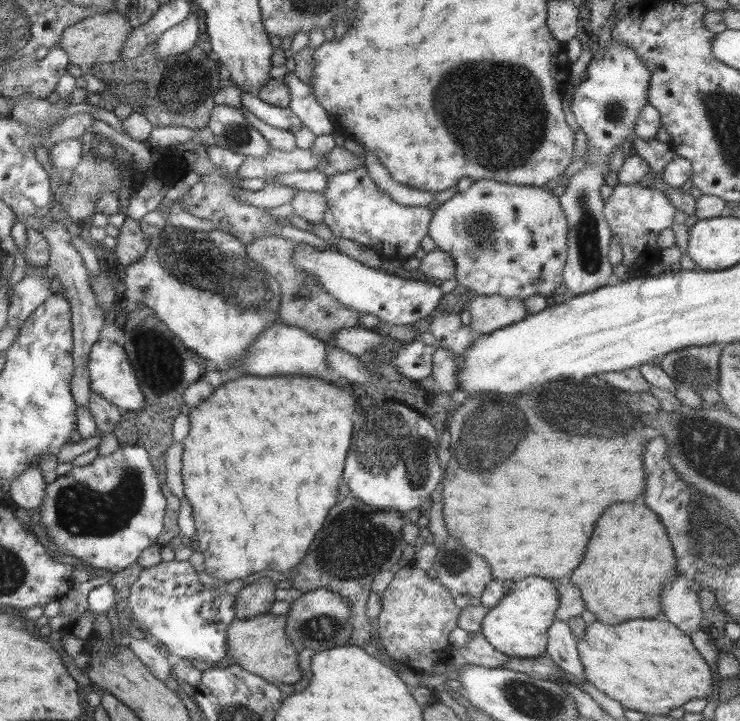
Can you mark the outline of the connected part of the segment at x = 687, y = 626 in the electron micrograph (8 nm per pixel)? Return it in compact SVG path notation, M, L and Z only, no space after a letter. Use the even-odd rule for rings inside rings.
M673 576L671 582L663 588L661 610L665 614L665 620L669 620L685 634L703 629L699 625L701 608L698 592L701 589L693 580L683 580L679 576Z

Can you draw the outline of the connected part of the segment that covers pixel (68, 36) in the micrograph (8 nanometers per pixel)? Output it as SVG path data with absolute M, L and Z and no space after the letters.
M115 11L99 12L91 14L85 19L79 20L69 27L65 27L56 46L61 47L68 56L68 62L80 68L96 68L102 63L119 60L121 48L125 40L129 38L131 28L125 25L125 17Z

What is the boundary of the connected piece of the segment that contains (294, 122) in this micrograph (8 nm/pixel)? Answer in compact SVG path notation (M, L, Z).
M241 94L241 105L261 122L291 133L302 128L302 123L287 108L277 108L262 102L257 95Z

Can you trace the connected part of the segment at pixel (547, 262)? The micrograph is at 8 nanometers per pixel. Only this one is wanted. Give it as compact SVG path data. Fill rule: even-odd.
M481 179L467 182L441 197L441 204L428 221L427 236L435 243L435 249L453 259L457 284L473 290L475 295L499 294L523 301L535 294L549 297L562 283L563 267L568 258L567 232L567 218L559 206L559 196L553 195L548 187L497 184Z

